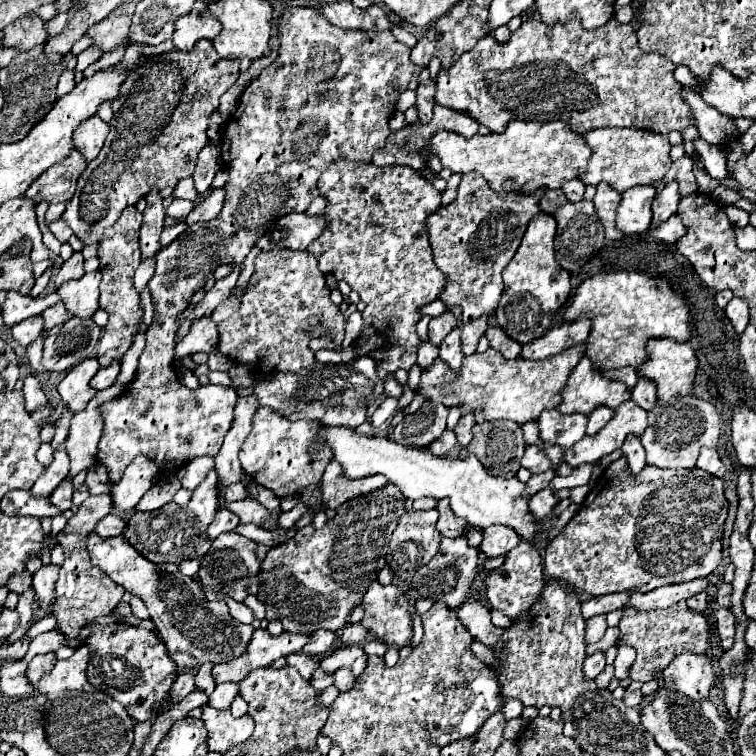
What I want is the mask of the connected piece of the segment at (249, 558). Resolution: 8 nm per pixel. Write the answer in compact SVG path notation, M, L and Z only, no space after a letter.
M224 533L218 539L214 539L210 543L210 551L200 559L200 571L198 577L202 581L202 585L210 587L214 593L224 593L226 597L234 599L234 601L244 601L248 597L248 587L252 583L252 579L258 575L260 571L260 559L256 557L256 547L258 543L236 533Z

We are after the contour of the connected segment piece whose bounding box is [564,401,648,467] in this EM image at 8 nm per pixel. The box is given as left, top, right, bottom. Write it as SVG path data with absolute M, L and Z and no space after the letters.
M634 401L622 403L622 407L616 409L610 423L598 431L596 435L584 435L574 447L564 451L564 461L572 467L594 463L600 457L612 453L616 447L622 447L622 441L628 433L642 435L648 423L648 413L638 407Z

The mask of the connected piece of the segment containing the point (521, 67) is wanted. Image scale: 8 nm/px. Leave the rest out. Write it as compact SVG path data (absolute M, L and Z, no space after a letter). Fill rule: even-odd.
M532 19L522 23L506 43L488 35L454 61L448 71L440 69L436 79L437 103L456 111L468 111L490 131L504 129L510 119L522 119L542 123L562 121L576 133L598 127L636 127L666 135L670 129L682 131L692 125L690 107L680 97L680 83L674 81L672 71L674 63L662 55L642 53L634 29L630 25L618 25L616 19L610 19L592 31L582 29L578 19L558 23L556 27Z

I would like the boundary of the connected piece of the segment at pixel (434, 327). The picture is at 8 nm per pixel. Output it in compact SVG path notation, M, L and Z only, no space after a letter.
M446 311L438 317L432 317L430 325L428 325L428 337L430 337L430 343L432 345L438 345L442 343L442 339L454 329L454 323L456 323L456 317L452 315L452 311Z

